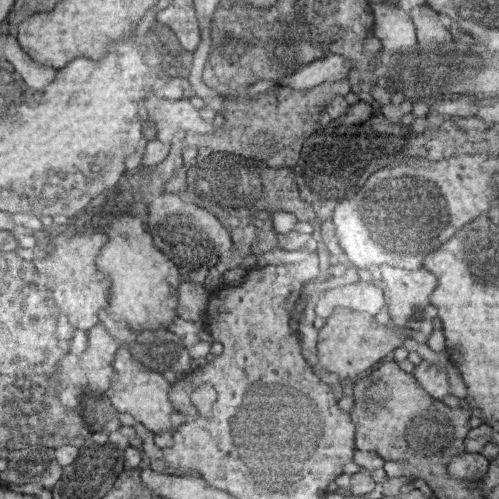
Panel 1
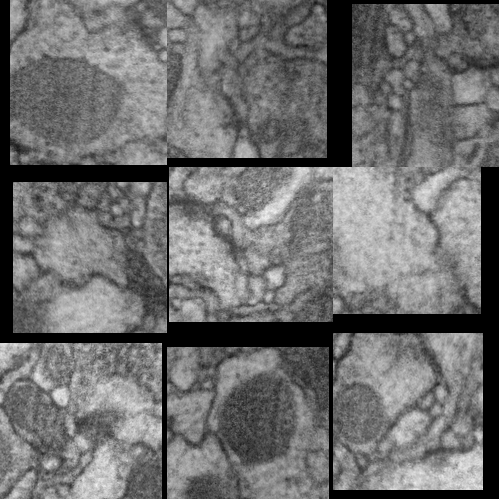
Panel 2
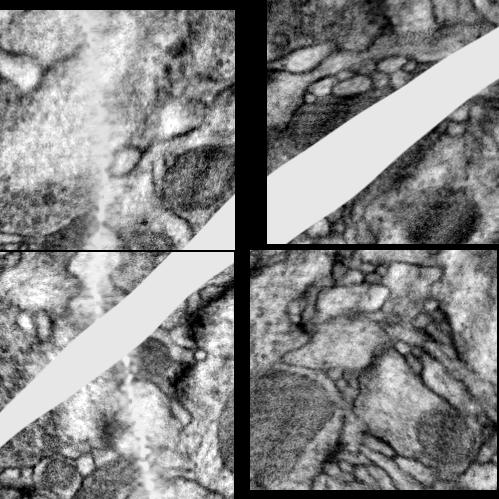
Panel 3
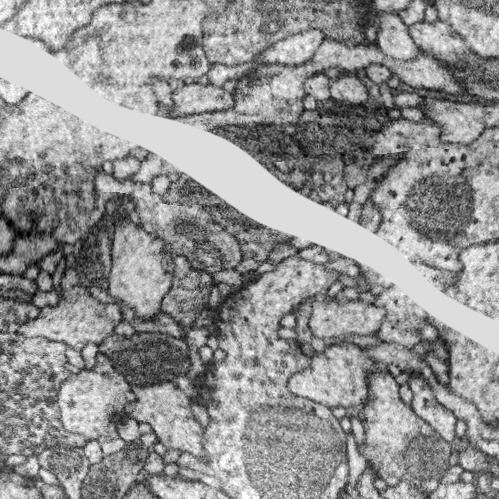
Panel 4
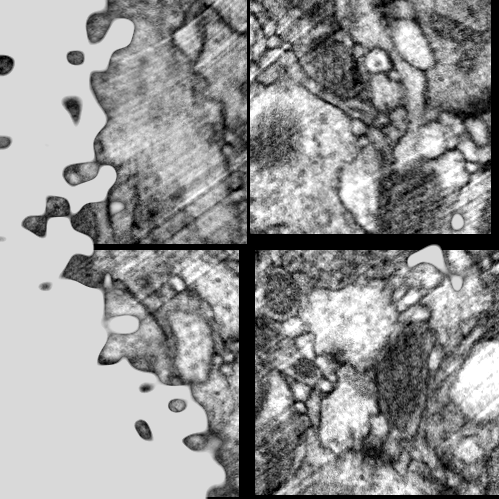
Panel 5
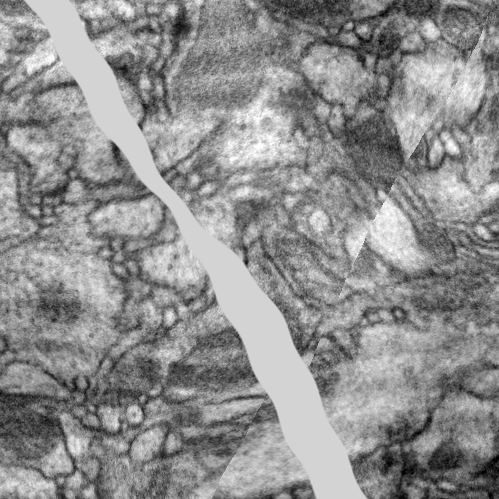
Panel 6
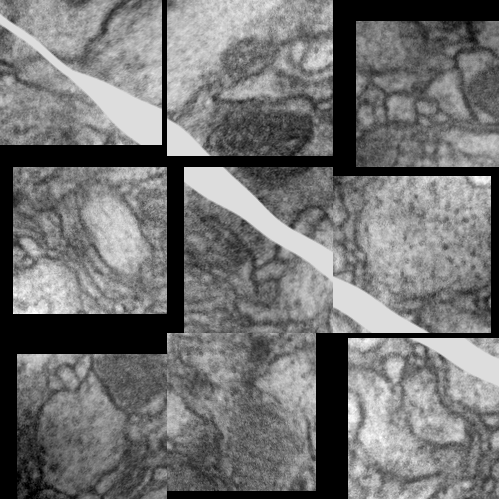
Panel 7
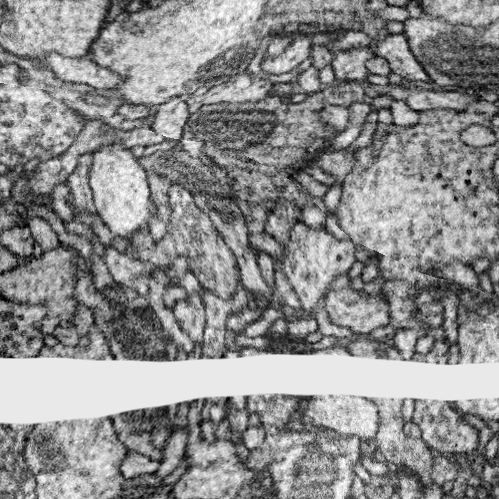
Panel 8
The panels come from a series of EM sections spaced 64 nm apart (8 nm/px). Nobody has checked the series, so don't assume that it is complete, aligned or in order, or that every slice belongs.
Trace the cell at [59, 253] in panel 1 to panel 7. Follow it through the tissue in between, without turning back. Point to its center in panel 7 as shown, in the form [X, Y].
[56, 280]

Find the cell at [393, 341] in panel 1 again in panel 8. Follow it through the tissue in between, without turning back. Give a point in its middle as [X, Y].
[341, 406]

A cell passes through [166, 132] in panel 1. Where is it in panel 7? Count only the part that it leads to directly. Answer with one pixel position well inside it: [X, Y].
[268, 86]

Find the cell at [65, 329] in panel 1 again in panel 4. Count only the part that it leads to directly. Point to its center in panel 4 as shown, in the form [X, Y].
[74, 357]

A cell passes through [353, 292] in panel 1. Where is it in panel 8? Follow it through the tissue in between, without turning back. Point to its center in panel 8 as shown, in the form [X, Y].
[360, 314]

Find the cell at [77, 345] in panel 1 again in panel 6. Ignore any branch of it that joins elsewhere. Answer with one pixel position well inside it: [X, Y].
[436, 153]

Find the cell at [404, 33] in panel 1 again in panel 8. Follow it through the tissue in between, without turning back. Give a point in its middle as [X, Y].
[395, 51]

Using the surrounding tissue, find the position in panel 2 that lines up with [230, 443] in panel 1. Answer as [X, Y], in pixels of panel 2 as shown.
[57, 58]

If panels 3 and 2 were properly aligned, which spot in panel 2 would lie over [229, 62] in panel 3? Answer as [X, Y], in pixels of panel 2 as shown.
[257, 109]

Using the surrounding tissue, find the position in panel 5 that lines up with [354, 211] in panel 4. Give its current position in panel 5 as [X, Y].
[273, 53]

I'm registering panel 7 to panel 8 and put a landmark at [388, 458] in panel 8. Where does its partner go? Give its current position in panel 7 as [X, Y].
[370, 459]

